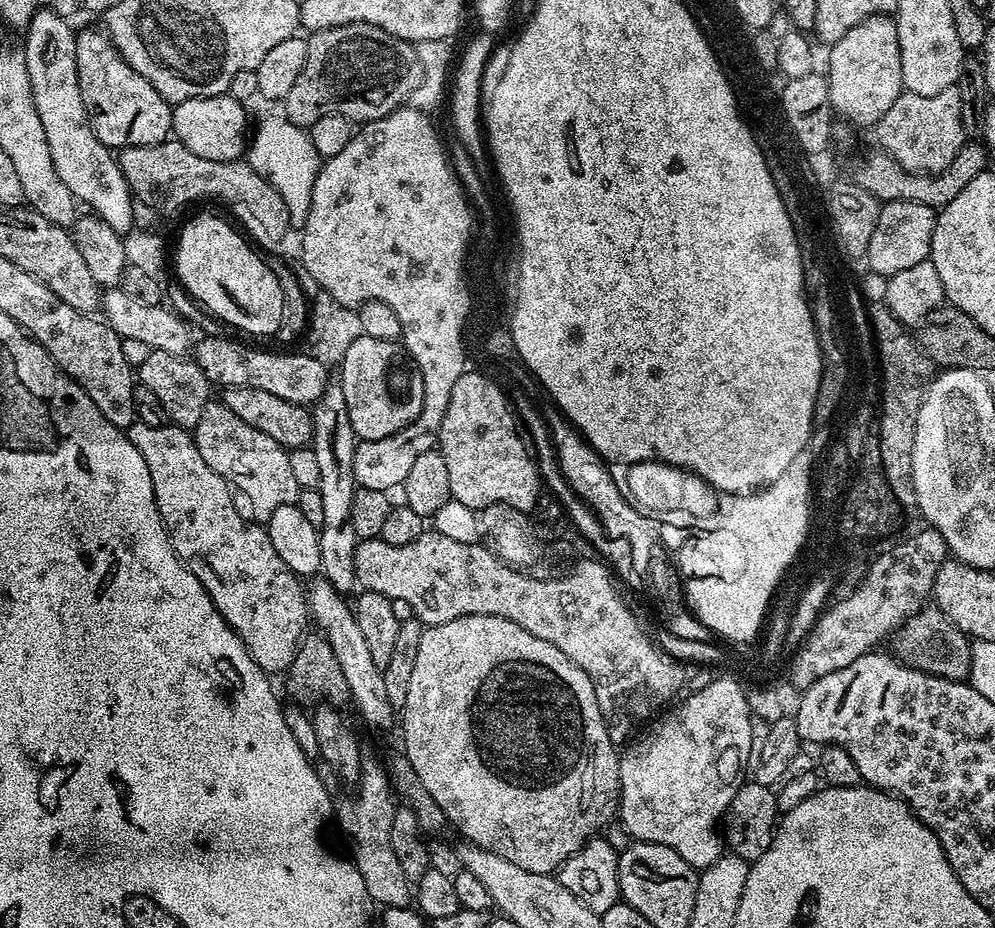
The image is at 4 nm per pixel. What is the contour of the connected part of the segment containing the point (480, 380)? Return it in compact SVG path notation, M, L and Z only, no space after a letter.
M466 370L458 378L458 382L454 382L450 406L446 406L446 418L442 418L438 441L438 451L446 458L446 471L450 474L450 494L453 500L473 510L491 504L505 504L521 514L531 513L531 508L533 511L539 505L542 499L542 483L537 463L525 437L516 433L516 426L518 428L513 405L490 377Z

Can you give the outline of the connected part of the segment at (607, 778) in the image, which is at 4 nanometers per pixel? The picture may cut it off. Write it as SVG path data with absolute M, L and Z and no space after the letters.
M474 614L454 618L454 622L442 622L425 627L422 642L418 642L418 659L414 661L414 670L410 673L407 687L406 704L402 711L404 717L404 748L402 755L414 766L418 782L430 790L430 798L442 806L449 825L461 832L465 841L476 844L488 852L522 866L522 870L534 874L552 874L561 864L580 849L587 840L591 840L617 815L620 806L620 756L617 745L612 743L602 710L598 710L598 698L590 678L558 646L550 646L546 638L522 630L518 622L498 618L490 614Z

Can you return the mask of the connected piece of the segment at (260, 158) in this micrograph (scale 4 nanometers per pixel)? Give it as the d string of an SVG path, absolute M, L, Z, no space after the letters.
M283 114L266 117L257 126L256 133L254 132L255 128L246 149L248 165L258 174L262 174L262 178L266 178L266 182L270 182L274 190L278 190L282 202L286 204L290 225L303 226L310 210L310 194L314 190L314 180L322 163L318 150L314 150L307 131L299 128L297 124L292 124Z

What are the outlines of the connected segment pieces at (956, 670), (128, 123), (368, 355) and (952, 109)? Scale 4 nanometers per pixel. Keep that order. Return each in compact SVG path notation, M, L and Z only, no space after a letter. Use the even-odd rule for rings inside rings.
M925 606L902 625L891 641L891 651L897 660L923 672L947 680L967 681L972 671L972 644L969 637L959 632L935 606ZM893 643L893 644L892 644Z
M97 28L76 32L76 61L78 90L82 90L84 109L98 142L119 150L130 146L154 146L169 139L173 105L164 100L138 70L124 61L107 31Z
M363 334L357 337L357 340L349 342L348 349L344 352L344 361L340 364L338 376L338 383L346 394L346 410L350 410L350 426L354 426L360 440L386 438L414 423L424 408L424 373L418 371L403 343Z
M955 87L942 90L942 94L933 96L923 96L905 90L894 102L894 106L890 106L890 110L886 110L886 114L882 114L882 118L874 125L875 132L876 140L880 143L877 145L908 172L934 173L946 170L946 166L950 166L950 162L954 162L958 150L966 142L966 133L960 117L959 94Z

